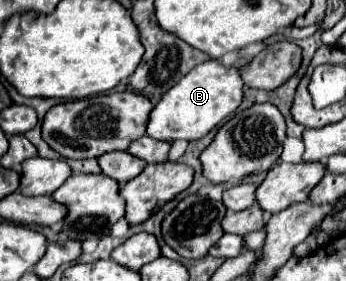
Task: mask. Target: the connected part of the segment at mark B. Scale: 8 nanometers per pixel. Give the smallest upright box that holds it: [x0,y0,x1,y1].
[146,60,244,142]

